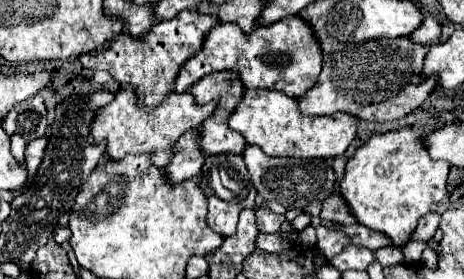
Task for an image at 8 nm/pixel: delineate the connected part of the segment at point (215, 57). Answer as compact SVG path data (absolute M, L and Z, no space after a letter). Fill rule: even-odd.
M287 16L269 26L257 26L251 34L243 34L235 24L219 24L205 36L201 50L179 70L175 78L175 92L187 92L191 84L211 72L229 70L239 76L247 90L267 88L297 98L313 86L313 80L317 80L321 72L321 62L323 54L319 44L315 42L309 24L305 24L299 16Z

